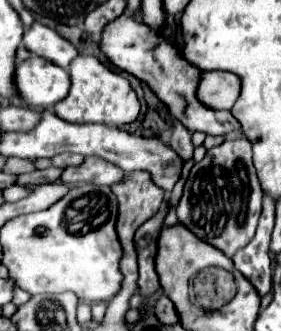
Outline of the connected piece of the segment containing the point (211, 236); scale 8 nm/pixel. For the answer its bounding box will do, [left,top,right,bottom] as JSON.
[176,137,262,257]

